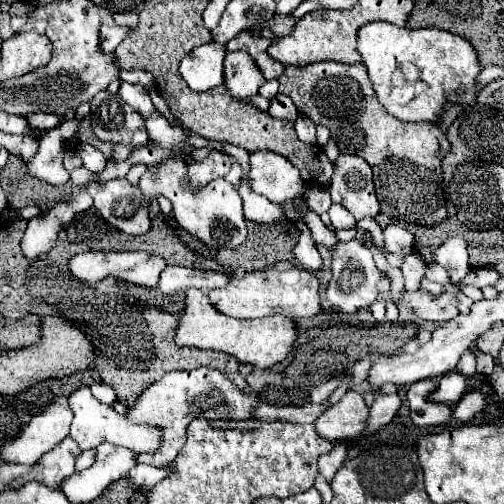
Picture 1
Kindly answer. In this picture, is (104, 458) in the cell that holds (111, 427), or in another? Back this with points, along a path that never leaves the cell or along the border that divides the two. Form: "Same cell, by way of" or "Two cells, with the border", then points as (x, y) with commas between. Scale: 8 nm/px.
Two cells, with the border (95, 448), (97, 448), (101, 443), (109, 442), (113, 445), (126, 447), (127, 449), (130, 449), (132, 450), (132, 452), (134, 452)

